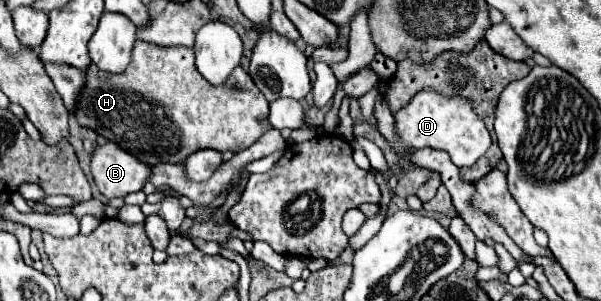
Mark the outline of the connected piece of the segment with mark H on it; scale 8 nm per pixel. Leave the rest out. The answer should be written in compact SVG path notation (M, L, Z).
M137 41L127 71L105 73L91 63L85 75L85 85L81 87L73 113L77 123L95 131L107 141L117 143L121 149L127 149L127 153L135 155L141 163L147 165L185 161L199 149L215 149L221 153L229 149L241 151L253 145L265 133L265 129L271 127L267 121L269 103L265 101L263 93L257 89L249 73L237 67L233 71L233 77L229 77L225 85L209 85L201 77L201 73L197 73L193 49L187 47L157 47L147 41Z

